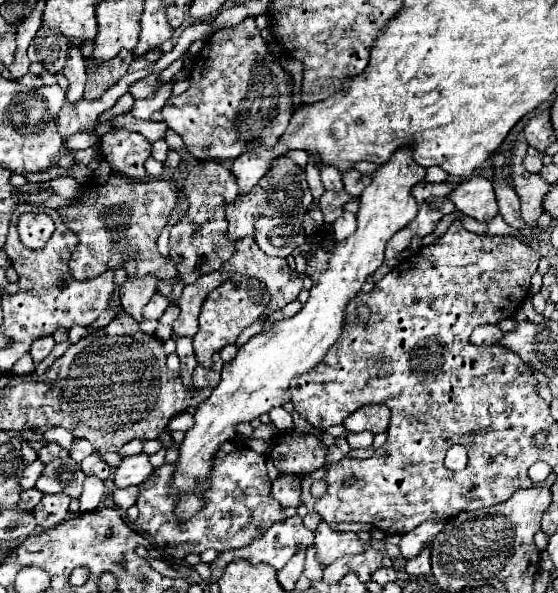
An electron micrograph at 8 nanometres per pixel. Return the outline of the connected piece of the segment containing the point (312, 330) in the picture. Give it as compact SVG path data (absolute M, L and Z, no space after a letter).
M398 148L392 158L372 174L372 184L366 186L360 196L358 230L344 242L338 242L334 236L328 238L328 234L316 238L318 248L310 250L312 256L306 266L306 274L312 278L314 286L310 288L310 298L302 310L292 318L280 320L272 332L252 336L244 346L240 346L236 358L224 364L220 384L212 390L210 398L196 408L194 426L186 432L184 442L180 444L180 456L170 480L170 488L178 492L176 518L180 522L190 520L196 510L202 510L204 496L198 490L210 480L214 456L220 444L236 436L238 424L252 422L260 414L284 406L290 400L290 380L310 372L338 340L346 304L360 292L366 278L384 262L386 242L416 218L418 204L412 196L412 188L422 182L424 176L426 168L414 162L412 148Z

